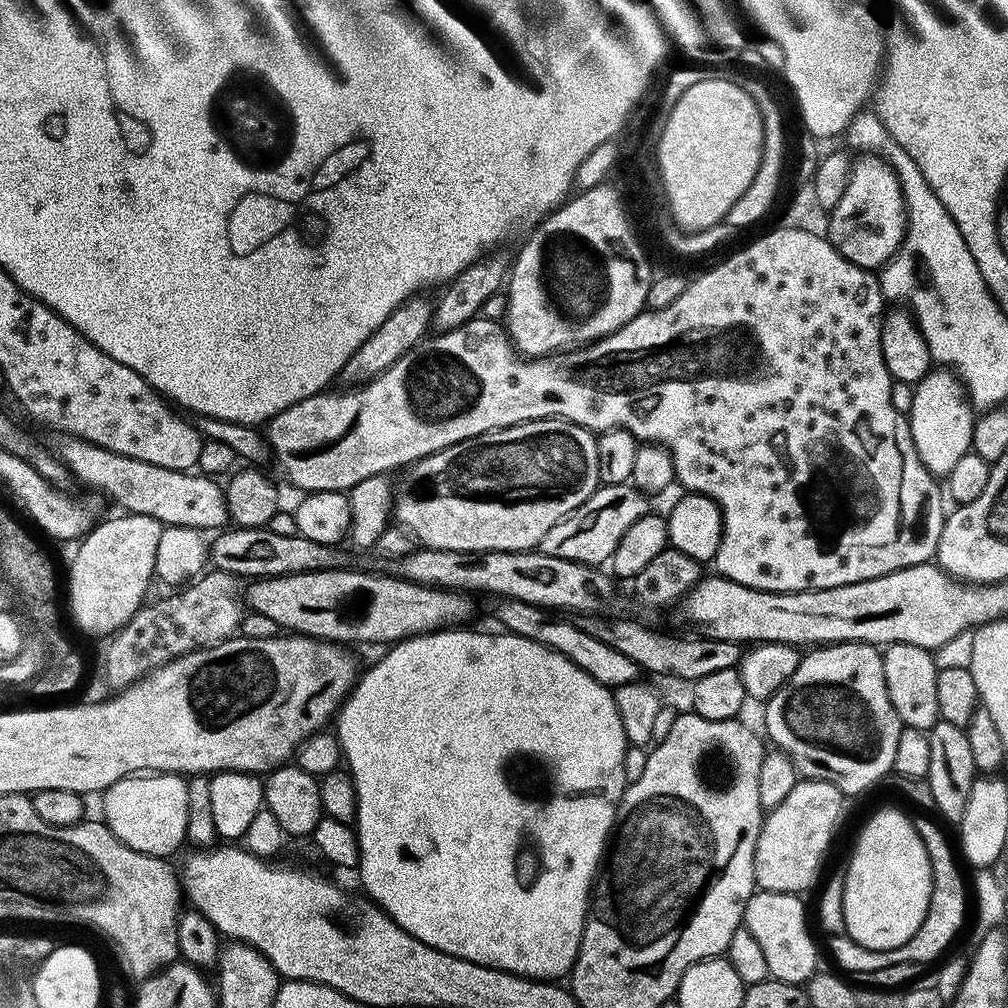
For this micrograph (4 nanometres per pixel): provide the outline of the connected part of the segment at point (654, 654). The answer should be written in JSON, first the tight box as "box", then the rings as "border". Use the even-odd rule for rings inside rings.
{"box":[572,613,743,682],"border":[[[579,613],[573,617],[572,623],[583,633],[590,634],[592,638],[618,650],[644,669],[656,674],[674,674],[678,678],[694,682],[706,674],[717,670],[736,668],[743,655],[741,645],[726,642],[725,640],[710,639],[708,637],[693,636],[694,638],[674,638],[668,634],[656,632],[642,626],[634,620],[618,618],[612,622],[600,618],[595,613]]]}

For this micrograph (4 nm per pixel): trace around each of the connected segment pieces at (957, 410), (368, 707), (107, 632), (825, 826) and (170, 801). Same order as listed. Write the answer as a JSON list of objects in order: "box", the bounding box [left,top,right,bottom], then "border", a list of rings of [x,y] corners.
[{"box":[907,370,974,478],"border":[[[933,370],[925,380],[915,385],[914,406],[907,412],[910,434],[914,442],[914,450],[918,450],[918,458],[922,466],[937,478],[946,478],[958,466],[958,458],[969,455],[972,446],[972,425],[974,423],[974,409],[965,393],[960,377],[952,370]]]},{"box":[334,630,630,982],"border":[[[443,630],[443,631],[434,631],[434,632],[429,632],[429,634],[428,634],[428,635],[420,635],[420,636],[411,636],[411,637],[409,637],[409,638],[408,638],[408,639],[405,639],[405,640],[402,640],[402,641],[400,641],[400,642],[399,642],[399,643],[393,643],[393,644],[392,644],[392,645],[391,645],[391,647],[389,647],[389,648],[388,648],[388,649],[387,649],[387,651],[389,651],[389,652],[388,652],[388,653],[386,653],[386,654],[385,654],[385,656],[384,656],[384,657],[382,657],[382,658],[381,658],[381,660],[380,660],[380,661],[378,661],[378,662],[377,662],[377,664],[376,664],[376,665],[374,665],[374,666],[373,666],[373,668],[368,668],[368,669],[366,669],[366,670],[365,670],[365,672],[364,672],[364,677],[362,677],[362,678],[361,678],[361,680],[360,680],[360,678],[359,678],[359,679],[357,679],[357,680],[356,680],[356,681],[355,681],[355,684],[354,684],[354,687],[353,687],[353,688],[352,688],[352,690],[351,690],[351,691],[350,691],[350,692],[349,692],[349,693],[348,693],[348,695],[347,695],[347,699],[346,699],[346,700],[345,700],[345,701],[344,701],[344,703],[343,703],[343,704],[342,704],[342,705],[341,705],[341,706],[340,706],[340,708],[339,708],[339,711],[338,711],[338,715],[337,715],[337,716],[336,716],[336,717],[335,717],[335,720],[334,720],[334,735],[335,735],[335,738],[336,738],[336,740],[337,740],[337,742],[338,742],[338,744],[339,744],[339,747],[340,747],[340,751],[341,751],[341,753],[342,753],[342,756],[343,756],[343,759],[344,759],[344,760],[345,760],[345,761],[346,761],[346,764],[347,764],[347,760],[348,760],[348,765],[346,765],[346,768],[347,768],[347,771],[348,771],[348,772],[349,772],[349,773],[350,773],[350,775],[351,775],[351,777],[352,777],[352,781],[353,781],[353,782],[354,782],[354,786],[355,786],[355,787],[356,787],[356,822],[355,822],[355,825],[354,825],[354,839],[355,839],[355,841],[356,841],[356,843],[357,843],[357,845],[358,845],[358,865],[359,865],[359,864],[360,864],[360,880],[361,880],[361,882],[362,882],[362,883],[364,883],[364,888],[365,888],[365,890],[366,890],[366,891],[368,891],[368,892],[369,892],[369,893],[368,893],[368,892],[365,892],[365,893],[367,893],[367,895],[368,895],[368,896],[369,896],[369,897],[371,897],[371,899],[372,899],[372,900],[373,900],[373,901],[375,901],[375,903],[376,903],[376,904],[377,904],[377,905],[379,905],[379,907],[381,907],[381,908],[383,908],[383,909],[384,909],[384,911],[385,911],[385,912],[387,912],[387,913],[388,913],[388,915],[389,915],[389,916],[391,916],[391,917],[392,917],[392,920],[393,920],[393,922],[394,922],[394,923],[396,923],[396,925],[397,925],[397,926],[398,926],[398,927],[399,927],[399,928],[401,928],[401,929],[402,929],[402,930],[406,930],[406,931],[407,931],[407,932],[409,932],[409,933],[410,933],[410,935],[412,935],[412,936],[413,936],[413,937],[414,937],[414,938],[418,938],[418,939],[419,939],[419,940],[421,940],[421,941],[422,941],[422,942],[426,942],[426,946],[434,946],[434,947],[435,947],[435,948],[437,948],[437,949],[438,949],[438,950],[442,950],[442,951],[443,951],[443,952],[445,952],[445,953],[446,953],[446,954],[450,954],[450,955],[451,955],[451,956],[457,956],[457,957],[458,957],[458,958],[462,958],[462,959],[463,959],[463,960],[465,960],[465,961],[466,961],[466,962],[474,962],[474,963],[475,963],[475,964],[481,964],[481,965],[482,965],[482,966],[486,966],[486,967],[487,967],[487,968],[499,968],[499,969],[500,969],[500,971],[502,971],[502,972],[513,972],[513,973],[514,973],[514,975],[516,975],[516,976],[526,976],[526,977],[528,977],[528,979],[530,979],[530,980],[539,980],[539,981],[541,981],[541,982],[556,982],[556,981],[559,981],[559,980],[560,980],[560,979],[561,979],[561,978],[560,978],[560,977],[559,977],[559,976],[564,976],[564,977],[567,977],[567,976],[568,976],[568,975],[569,975],[569,973],[571,973],[571,971],[572,971],[572,966],[573,966],[573,964],[575,964],[575,962],[576,962],[576,955],[577,955],[577,954],[578,954],[578,950],[579,950],[579,949],[580,949],[580,939],[581,939],[581,938],[582,938],[582,934],[583,934],[583,933],[584,933],[584,922],[585,922],[585,920],[587,920],[587,919],[588,919],[588,905],[589,905],[589,903],[590,903],[590,897],[591,897],[591,895],[592,895],[592,886],[593,886],[593,883],[594,883],[594,881],[595,881],[595,879],[596,879],[596,873],[597,873],[597,872],[599,872],[599,871],[600,871],[600,865],[601,865],[601,863],[602,863],[602,861],[603,861],[603,858],[604,858],[604,849],[605,849],[605,847],[606,847],[606,845],[607,845],[607,843],[608,843],[608,841],[609,841],[609,839],[610,839],[610,837],[611,837],[611,834],[612,834],[612,823],[614,823],[614,821],[615,821],[615,820],[616,820],[616,811],[617,811],[617,810],[618,810],[618,806],[619,806],[619,805],[620,805],[620,799],[622,799],[622,798],[623,798],[623,796],[624,796],[624,790],[625,790],[625,787],[626,787],[626,779],[625,779],[625,780],[624,780],[624,772],[625,772],[625,773],[626,773],[626,761],[627,761],[627,759],[628,759],[628,757],[629,757],[629,755],[630,755],[630,749],[628,749],[628,743],[630,743],[630,737],[629,737],[629,734],[628,734],[628,732],[627,732],[627,731],[626,731],[626,730],[625,730],[625,729],[624,729],[624,719],[623,719],[623,718],[621,718],[621,717],[620,717],[620,711],[619,711],[619,710],[618,710],[618,706],[617,706],[617,705],[616,705],[616,702],[615,702],[615,698],[614,698],[614,696],[613,696],[613,693],[614,693],[614,692],[613,692],[613,689],[610,689],[610,688],[607,688],[607,686],[605,686],[605,685],[604,685],[604,684],[600,684],[600,683],[598,683],[598,681],[597,681],[597,680],[595,680],[595,679],[594,679],[594,678],[590,678],[590,674],[589,674],[589,673],[588,673],[588,672],[587,672],[587,671],[586,671],[586,670],[582,670],[582,669],[581,669],[581,668],[579,668],[579,666],[578,666],[578,665],[576,665],[576,664],[575,664],[575,662],[574,662],[574,661],[572,661],[572,660],[571,660],[571,659],[570,659],[570,658],[566,658],[566,657],[565,657],[565,656],[563,656],[563,655],[562,655],[562,653],[561,653],[561,652],[556,652],[556,651],[554,651],[554,649],[552,649],[552,648],[548,648],[548,647],[546,647],[546,645],[544,645],[544,644],[539,644],[539,643],[538,643],[538,642],[534,642],[534,641],[533,641],[533,640],[531,640],[531,639],[530,639],[530,638],[522,638],[522,637],[521,637],[521,636],[513,636],[513,635],[511,635],[511,634],[507,634],[507,635],[504,635],[504,636],[498,636],[498,637],[491,637],[491,636],[489,636],[489,635],[485,635],[485,634],[478,634],[478,633],[477,633],[477,632],[475,632],[475,631],[473,631],[473,630],[467,630],[467,632],[462,632],[462,631],[466,631],[466,630]]]},{"box":[68,514,165,637],"border":[[[119,514],[101,519],[96,527],[79,541],[80,549],[68,568],[68,608],[72,611],[72,620],[88,636],[111,637],[119,632],[120,627],[145,603],[144,595],[148,592],[148,583],[156,576],[155,555],[158,540],[165,525],[149,516]]]},{"box":[754,779,846,892],"border":[[[797,779],[794,790],[782,798],[777,808],[765,815],[760,826],[754,866],[756,883],[765,892],[804,891],[816,880],[820,872],[820,863],[832,844],[832,835],[840,824],[840,815],[844,812],[846,797],[830,782],[825,780]]]},{"box":[102,774,188,858],"border":[[[133,774],[122,778],[118,782],[114,782],[109,788],[104,789],[102,793],[104,799],[104,816],[102,816],[103,823],[108,825],[109,830],[121,840],[123,844],[141,852],[147,856],[158,856],[161,858],[171,857],[171,852],[176,852],[180,848],[180,843],[183,845],[186,840],[186,826],[188,825],[188,780],[180,774]]]}]

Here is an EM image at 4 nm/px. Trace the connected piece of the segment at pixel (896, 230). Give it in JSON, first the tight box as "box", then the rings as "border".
{"box":[826,153,907,270],"border":[[[864,153],[853,161],[850,182],[838,206],[830,210],[826,238],[843,257],[860,268],[878,270],[888,263],[902,244],[907,228],[901,184],[881,155]]]}

